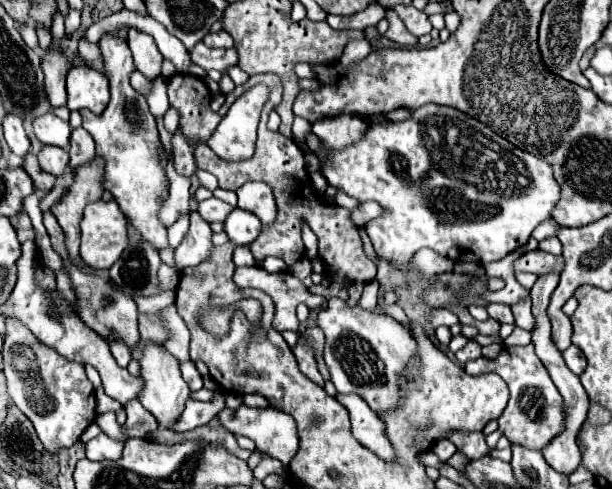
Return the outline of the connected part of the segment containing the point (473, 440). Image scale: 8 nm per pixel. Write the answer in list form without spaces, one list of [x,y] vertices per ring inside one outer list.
[[[455,431],[455,433],[449,435],[449,439],[455,439],[455,446],[469,460],[477,460],[489,454],[489,447],[485,443],[485,435],[483,433],[461,433],[461,431]]]

